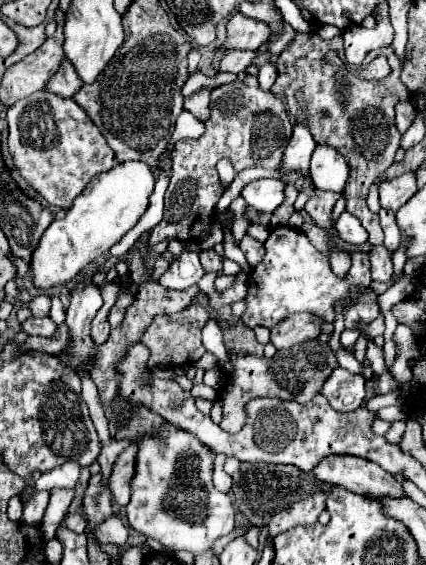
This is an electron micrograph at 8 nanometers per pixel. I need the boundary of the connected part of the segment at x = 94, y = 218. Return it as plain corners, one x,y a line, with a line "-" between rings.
121,162
105,174
97,174
77,196
63,220
53,220
41,236
31,258
33,282
37,288
51,288
71,282
91,260
121,240
147,212
155,188
155,174
143,162

